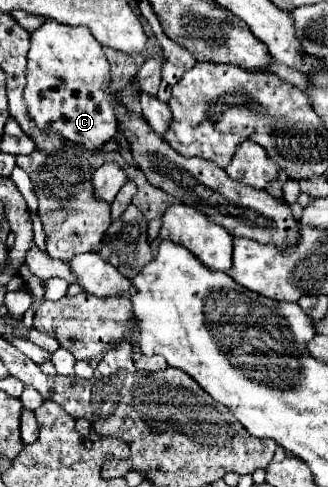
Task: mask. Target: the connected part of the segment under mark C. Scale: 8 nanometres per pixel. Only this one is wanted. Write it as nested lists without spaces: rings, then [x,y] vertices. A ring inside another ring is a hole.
[[[47,19],[31,33],[31,49],[27,53],[27,85],[25,103],[31,121],[47,133],[59,133],[67,141],[87,151],[101,151],[119,131],[115,107],[119,99],[109,89],[111,65],[99,41],[87,27],[61,25]]]

